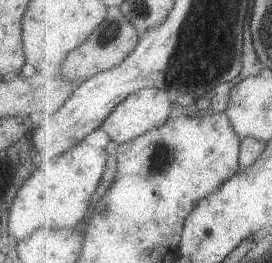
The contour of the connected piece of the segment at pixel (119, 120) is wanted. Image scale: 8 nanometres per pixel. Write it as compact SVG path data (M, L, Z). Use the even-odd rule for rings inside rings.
M147 88L130 95L106 121L102 130L120 145L135 141L167 125L175 107L176 103L172 103L168 92Z

